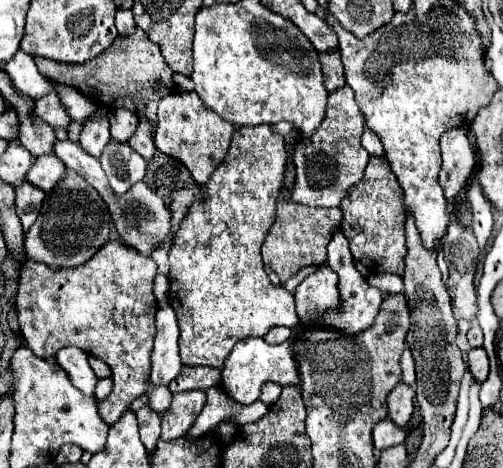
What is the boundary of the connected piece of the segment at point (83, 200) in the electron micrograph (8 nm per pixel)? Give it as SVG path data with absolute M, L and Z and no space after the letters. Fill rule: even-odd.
M67 170L67 176L43 202L35 224L27 230L25 252L31 260L43 262L53 270L75 268L85 264L109 240L109 224L111 214L99 192L83 176Z

